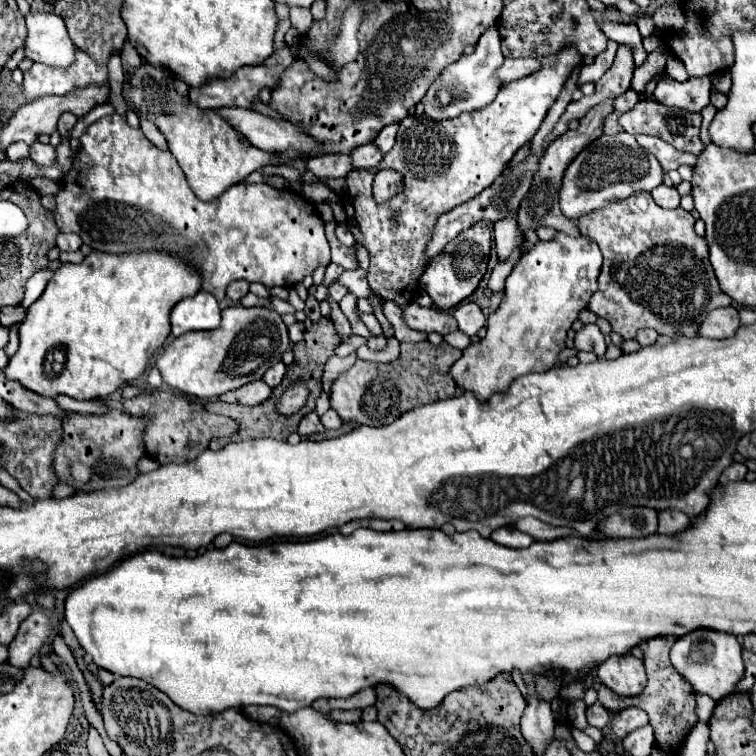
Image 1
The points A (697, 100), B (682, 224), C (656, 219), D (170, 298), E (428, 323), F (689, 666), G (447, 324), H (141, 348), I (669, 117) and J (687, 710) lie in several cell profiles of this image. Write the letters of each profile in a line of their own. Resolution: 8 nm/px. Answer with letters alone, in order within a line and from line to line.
A
B C
D H
E G
F
I
J

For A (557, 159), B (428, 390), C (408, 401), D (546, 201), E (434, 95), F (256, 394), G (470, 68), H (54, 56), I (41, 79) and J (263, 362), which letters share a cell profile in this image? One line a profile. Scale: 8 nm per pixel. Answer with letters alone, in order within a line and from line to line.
A D
B C
E G
F
H
I
J

